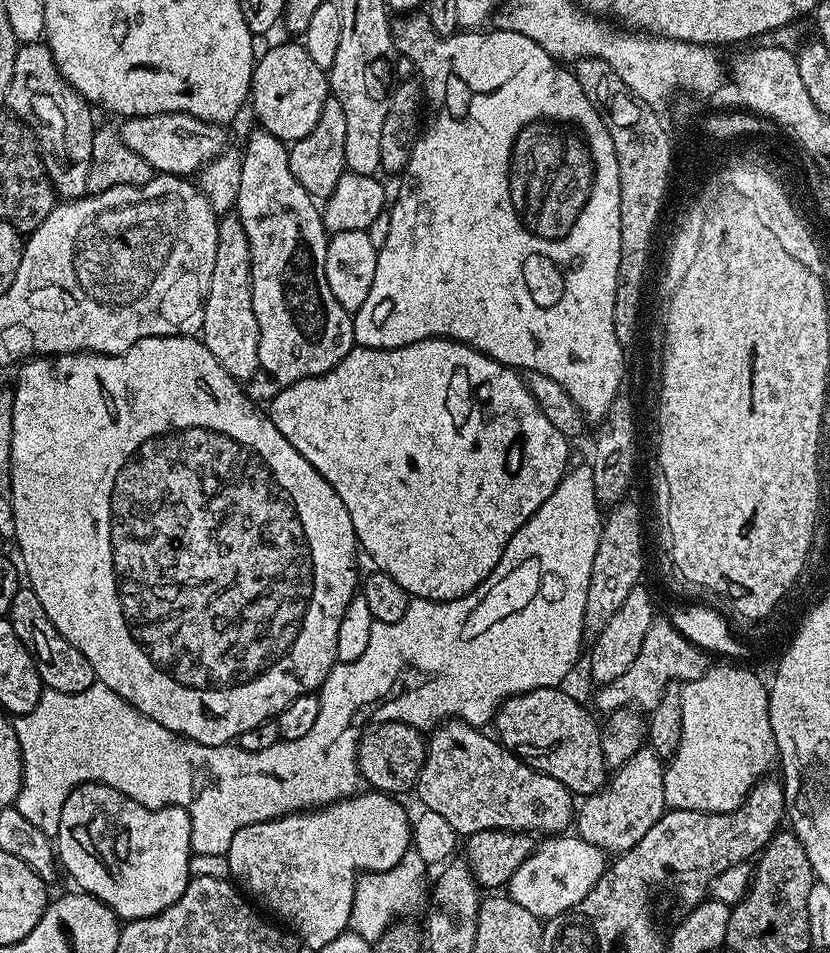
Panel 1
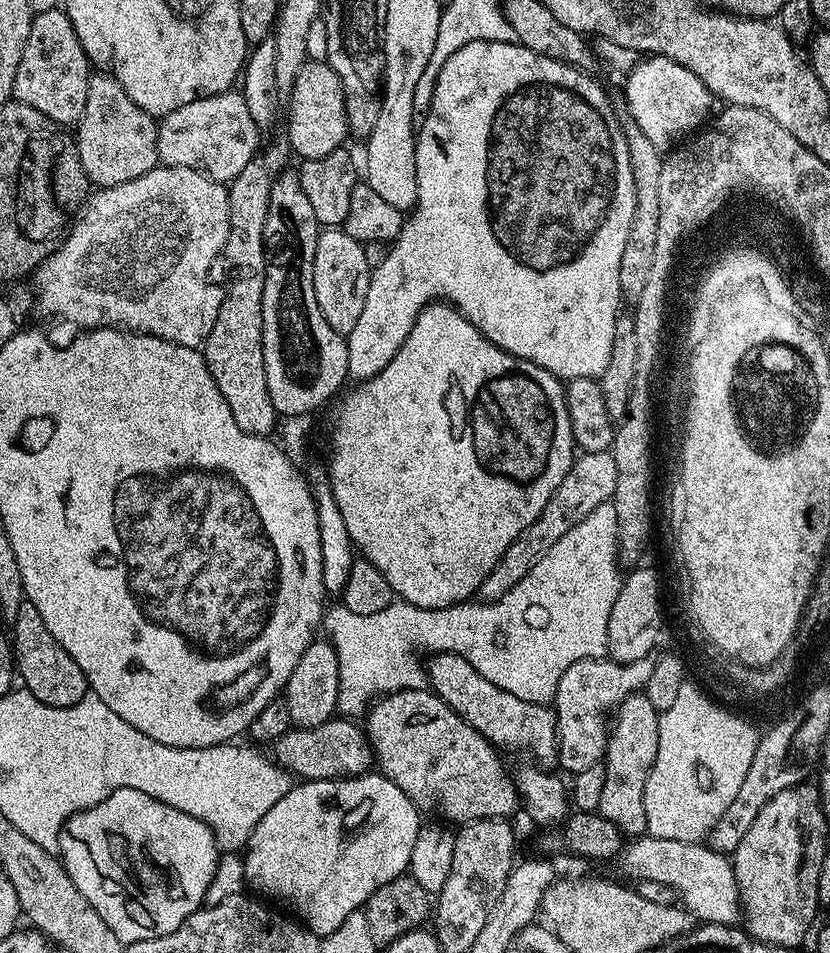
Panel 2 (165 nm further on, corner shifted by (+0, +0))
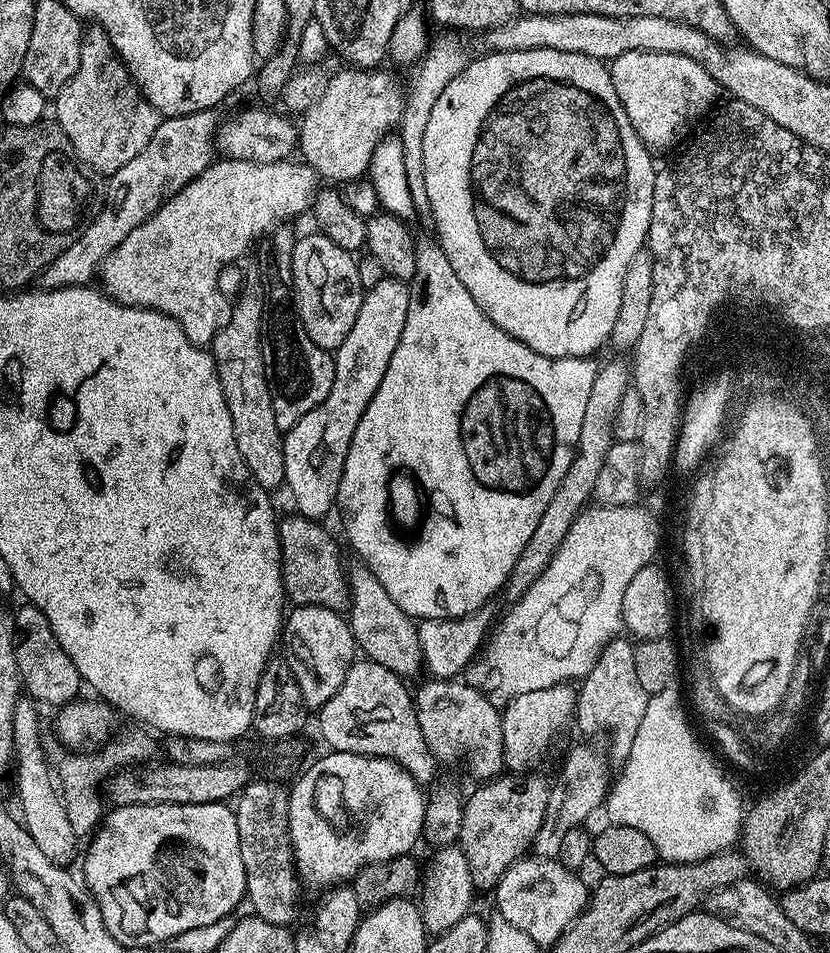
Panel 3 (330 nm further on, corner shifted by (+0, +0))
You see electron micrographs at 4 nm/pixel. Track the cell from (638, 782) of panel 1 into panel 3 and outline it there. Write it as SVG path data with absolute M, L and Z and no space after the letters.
M614 638L600 652L588 673L579 681L574 713L574 724L588 736L602 731L603 728L612 728L612 737L606 743L606 752L616 762L623 762L630 754L634 734L638 732L638 722L642 722L642 714L646 714L650 695L642 690L638 682L638 670L634 667L636 650L633 641L628 640Z

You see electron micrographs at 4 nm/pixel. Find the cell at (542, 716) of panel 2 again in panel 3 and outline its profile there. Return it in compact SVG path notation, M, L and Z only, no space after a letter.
M363 562L347 565L346 587L348 590L349 605L346 609L346 619L356 639L357 649L367 659L378 662L395 672L401 678L409 678L416 671L421 671L420 634L413 617L406 615L386 594L382 582L374 575Z

